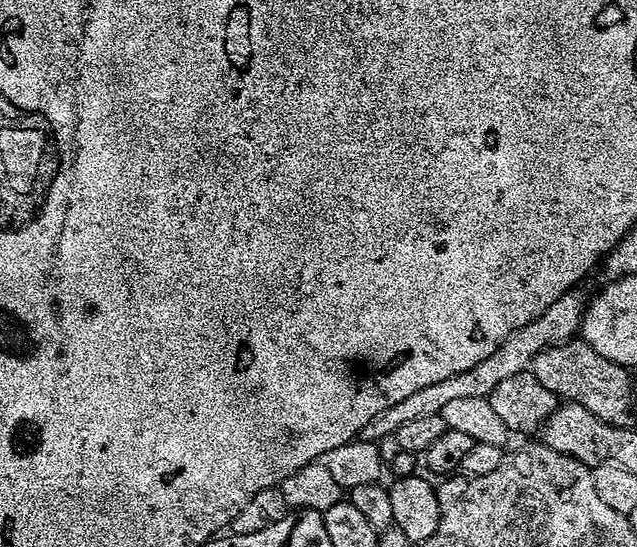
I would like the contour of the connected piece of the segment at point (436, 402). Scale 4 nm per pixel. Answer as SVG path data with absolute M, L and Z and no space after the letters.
M571 290L563 294L540 318L528 322L528 326L520 326L488 358L480 358L476 366L471 366L469 370L464 370L460 374L452 374L452 378L444 378L440 382L432 382L432 386L424 386L424 390L416 390L416 394L408 394L404 402L396 402L396 406L388 406L364 430L360 433L361 439L377 442L385 435L392 435L404 422L413 422L416 418L428 418L441 414L444 405L459 398L489 398L492 390L504 382L504 378L512 378L512 374L520 374L527 371L530 361L534 356L550 348L554 344L567 344L568 341L575 339L579 335L582 327L582 315L586 313L588 300L584 295L581 296L578 290Z

